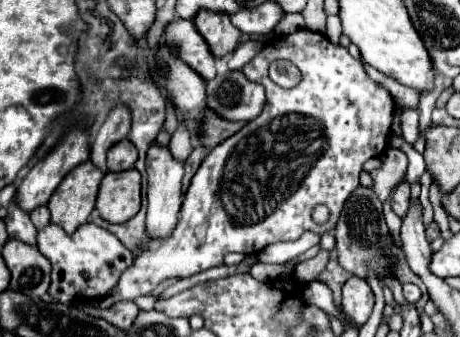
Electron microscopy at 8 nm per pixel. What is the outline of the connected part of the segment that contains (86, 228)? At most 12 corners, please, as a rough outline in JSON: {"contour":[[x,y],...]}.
{"contour":[[51,222],[37,248],[53,264],[51,298],[105,298],[133,262],[91,222],[71,236]]}

